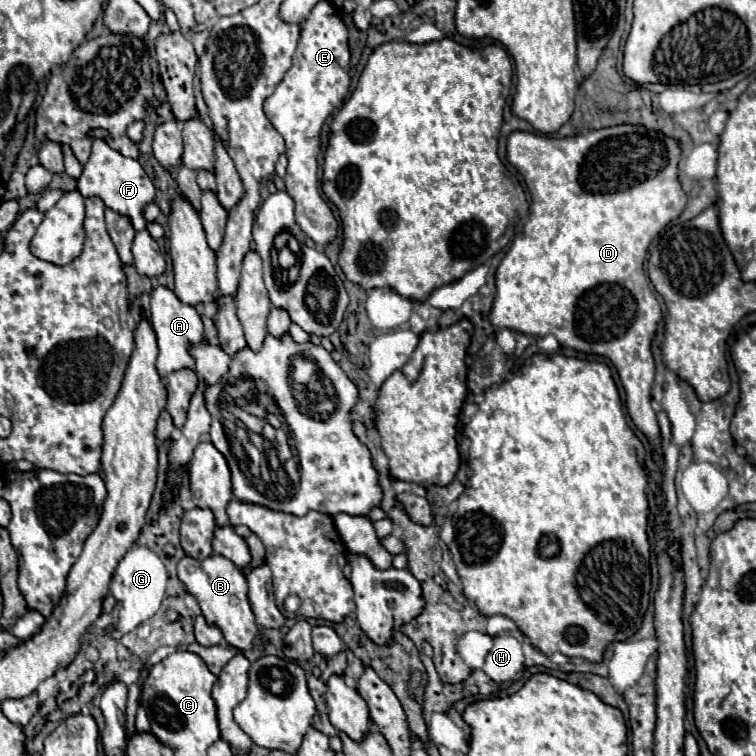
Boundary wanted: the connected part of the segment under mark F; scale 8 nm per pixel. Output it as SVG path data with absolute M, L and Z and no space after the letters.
M96 139L92 145L92 155L88 163L84 165L82 177L78 179L76 191L82 197L102 197L104 203L114 209L120 215L126 215L136 231L146 229L146 219L144 219L144 207L156 199L156 189L150 181L150 177L144 173L142 165L136 159L122 157L118 151L106 145L106 141Z

